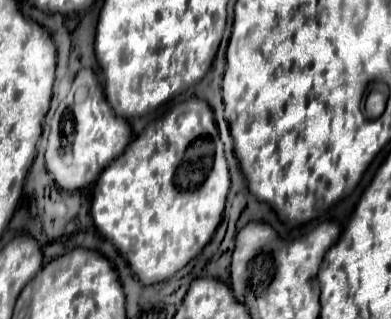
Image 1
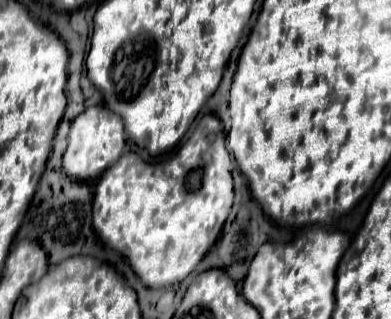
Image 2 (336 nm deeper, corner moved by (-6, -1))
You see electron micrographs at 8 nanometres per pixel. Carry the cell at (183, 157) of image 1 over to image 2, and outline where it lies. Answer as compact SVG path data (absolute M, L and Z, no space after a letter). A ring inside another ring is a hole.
M203 115L193 135L169 161L151 165L145 163L137 153L125 153L101 175L93 195L93 227L107 247L127 257L131 269L145 287L159 289L183 281L195 269L195 265L217 241L231 205L233 179L231 155L225 147L225 131L215 115Z

